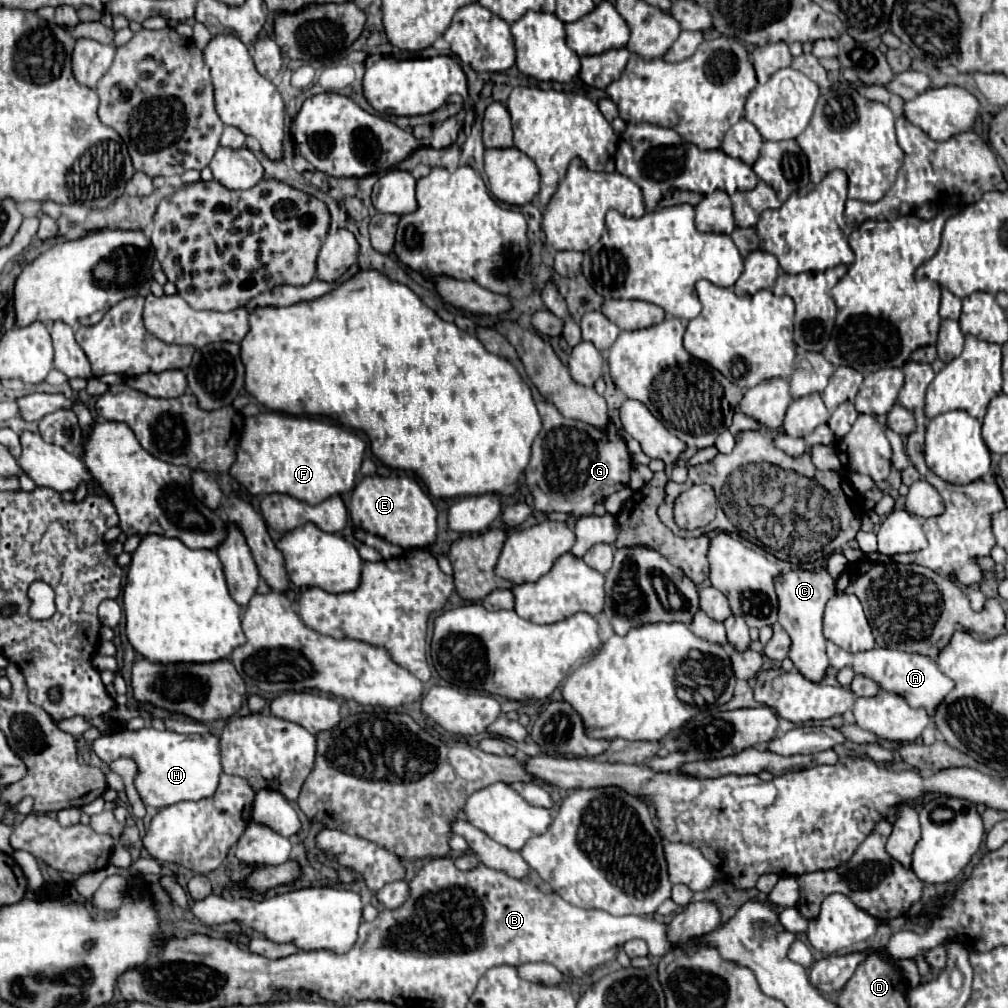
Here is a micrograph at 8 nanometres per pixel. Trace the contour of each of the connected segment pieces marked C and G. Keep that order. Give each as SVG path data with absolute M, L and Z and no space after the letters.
M791 569L787 573L781 573L775 579L775 591L779 599L779 613L777 621L779 625L789 633L791 645L789 645L789 659L797 667L797 671L807 677L809 681L821 681L825 677L825 671L829 667L829 659L825 653L827 639L823 637L823 609L829 597L833 597L833 577L827 569L821 571L805 571L805 569Z
M549 401L537 403L541 415L541 431L531 447L531 461L525 467L525 483L531 491L543 491L547 499L557 503L591 501L601 503L607 495L629 485L631 455L621 437L621 429L613 421L605 429L563 417Z

